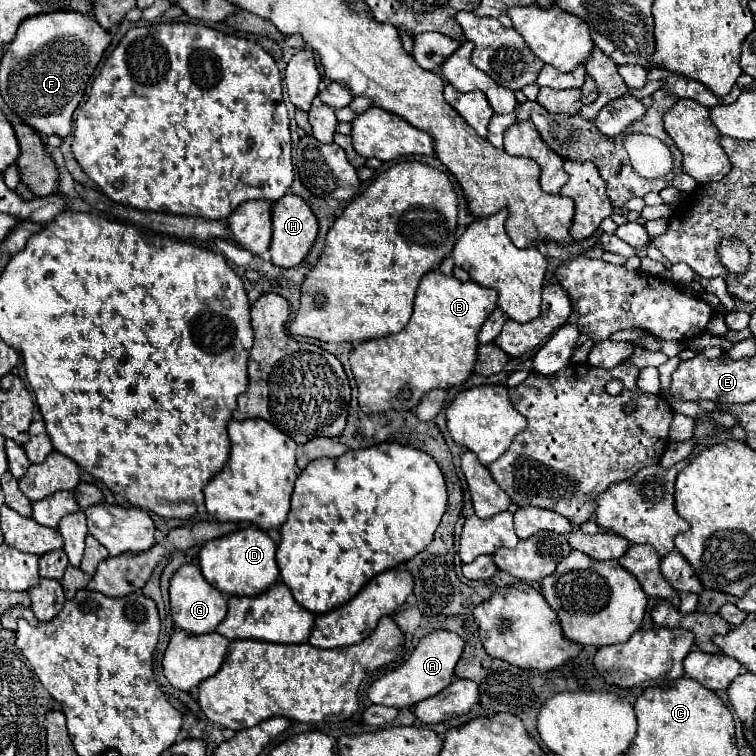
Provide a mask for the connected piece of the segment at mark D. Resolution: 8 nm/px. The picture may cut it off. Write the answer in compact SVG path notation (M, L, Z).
M245 527L225 537L207 541L199 551L199 565L205 579L227 595L261 595L279 577L279 567L275 561L275 543L259 527Z

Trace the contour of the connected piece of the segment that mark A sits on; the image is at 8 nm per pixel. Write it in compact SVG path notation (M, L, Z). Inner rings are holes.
M433 631L433 633L425 635L417 643L411 657L399 669L383 675L369 687L369 691L367 691L369 701L375 705L403 709L403 707L413 707L419 701L437 695L451 683L453 669L463 653L463 647L465 647L465 641L459 635L449 633L449 631Z

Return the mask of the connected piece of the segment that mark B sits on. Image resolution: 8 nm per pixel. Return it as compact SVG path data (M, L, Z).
M429 271L415 293L413 315L407 327L395 335L363 341L349 355L361 411L409 411L417 407L423 393L461 385L473 373L479 347L477 333L495 307L495 289L481 287L475 281L461 283L457 277Z

